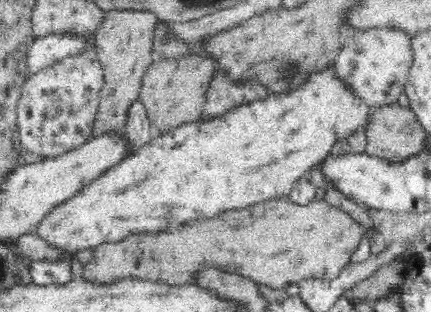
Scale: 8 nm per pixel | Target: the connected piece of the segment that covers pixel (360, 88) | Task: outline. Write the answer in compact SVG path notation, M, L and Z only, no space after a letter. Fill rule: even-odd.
M379 27L360 32L340 50L334 60L336 76L345 78L358 97L375 110L379 104L394 104L402 95L414 60L413 36L402 28Z

